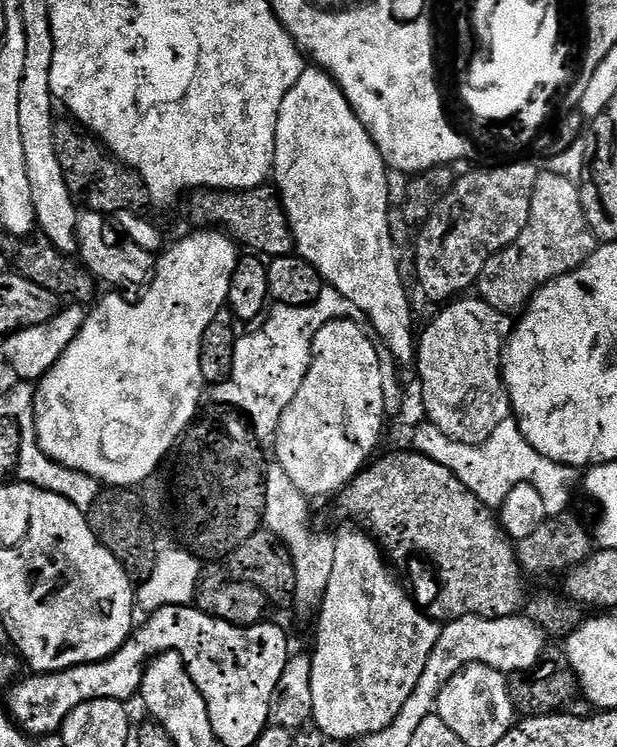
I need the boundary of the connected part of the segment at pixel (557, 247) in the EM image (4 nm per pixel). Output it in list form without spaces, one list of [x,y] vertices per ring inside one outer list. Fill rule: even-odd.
[[[539,194],[533,195],[522,234],[518,234],[509,248],[502,249],[497,256],[491,256],[484,263],[478,281],[481,298],[496,312],[519,313],[544,284],[573,272],[582,263],[575,244],[579,228],[579,222],[560,209],[558,197],[543,200]]]

